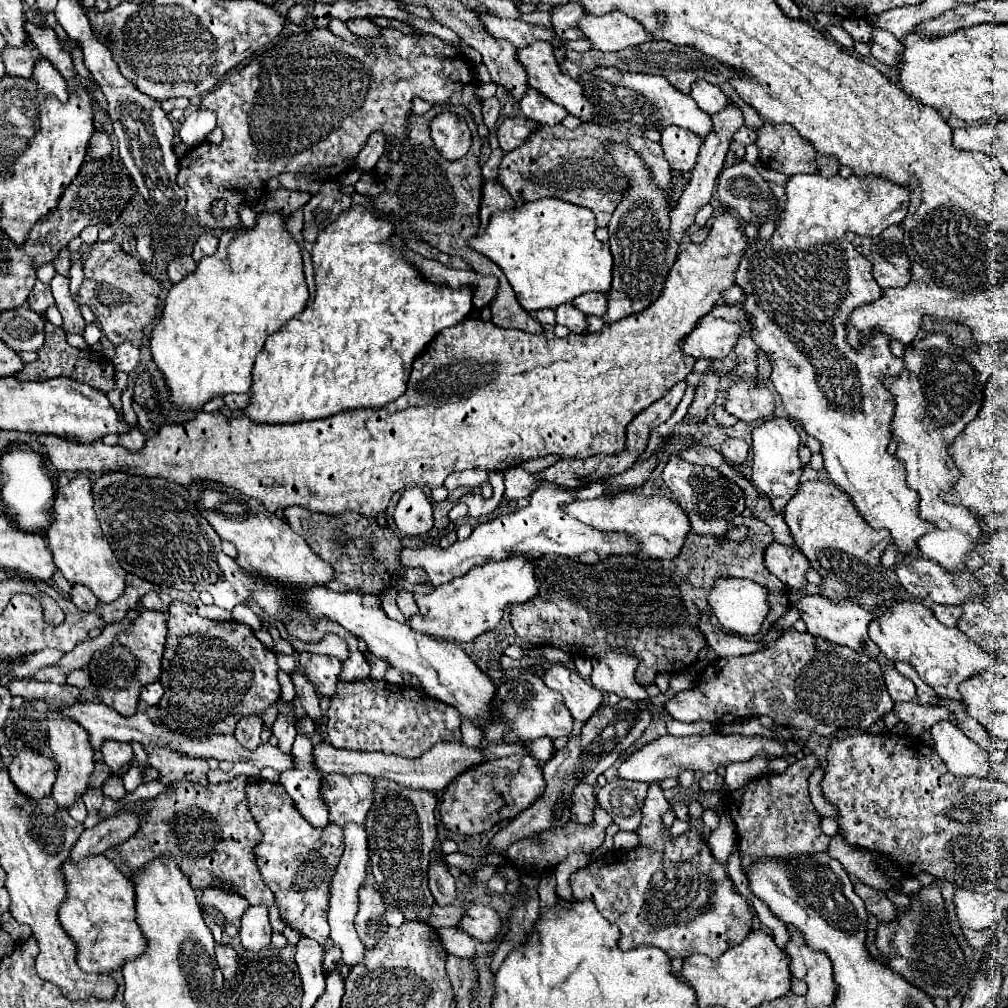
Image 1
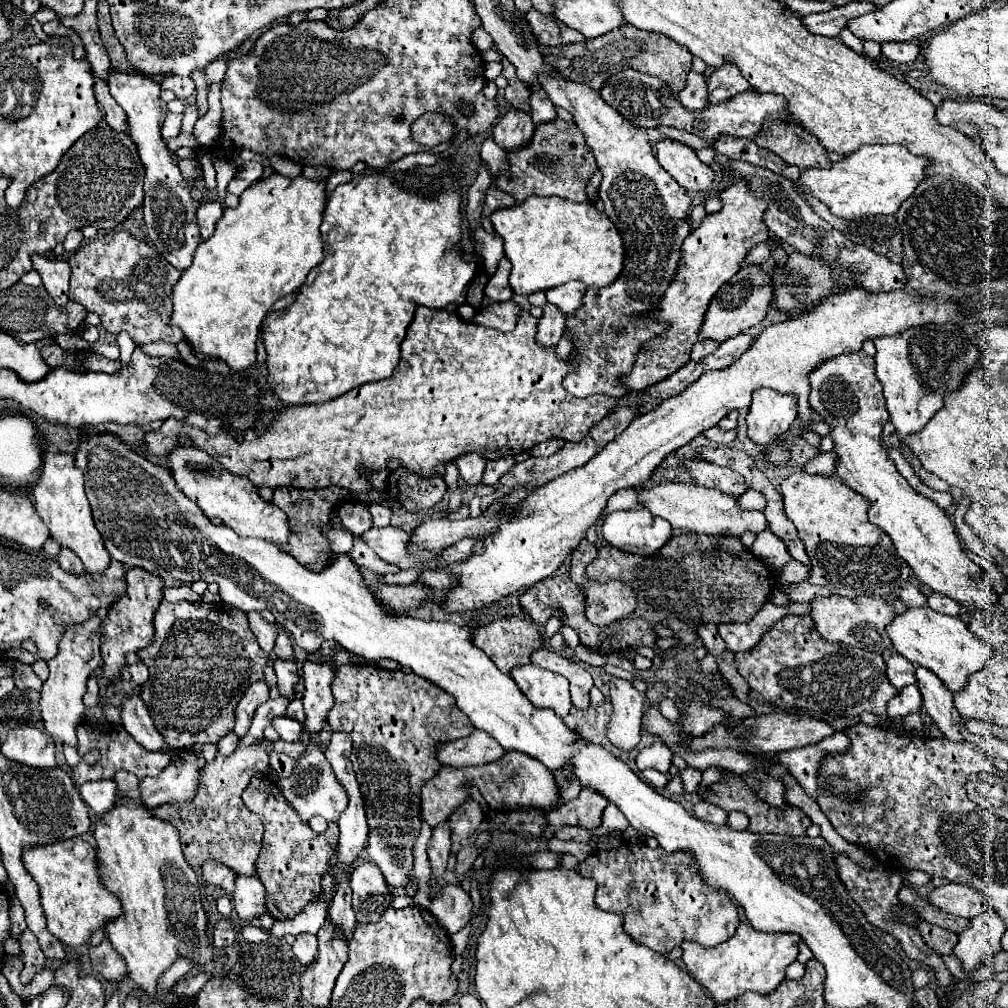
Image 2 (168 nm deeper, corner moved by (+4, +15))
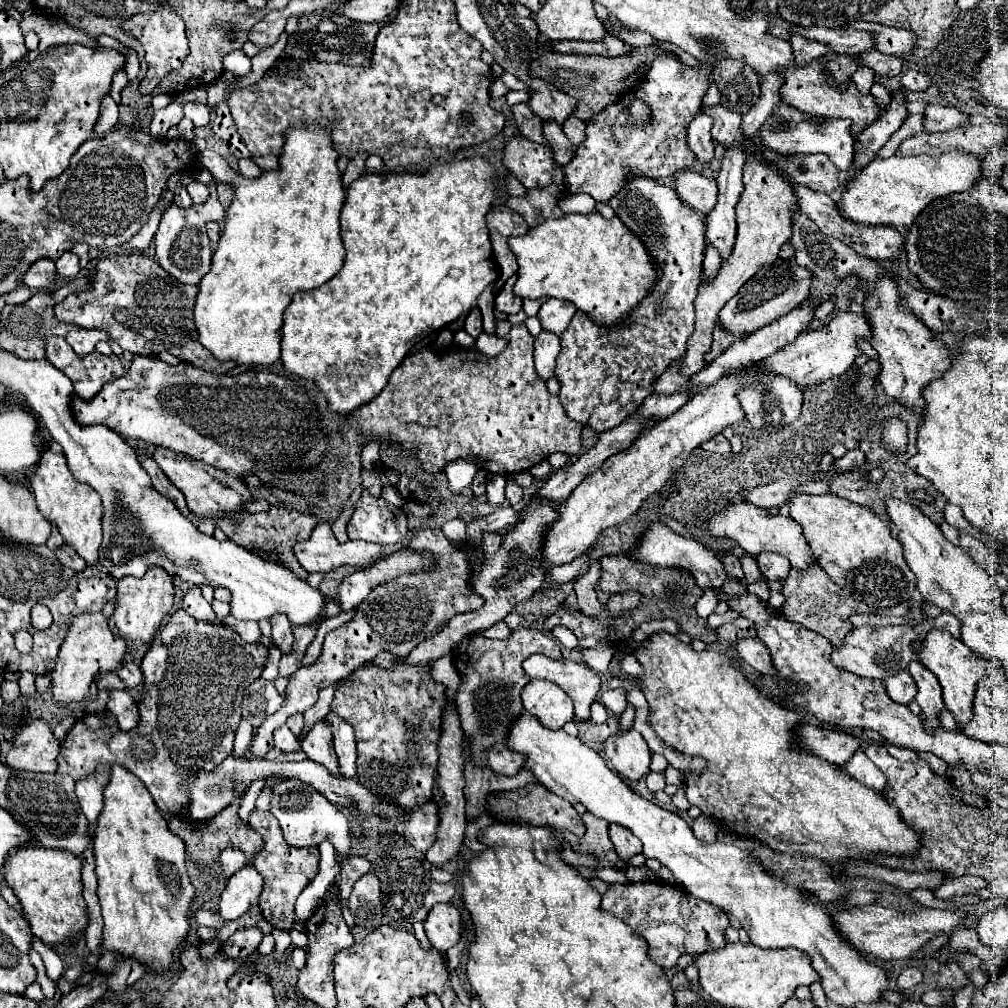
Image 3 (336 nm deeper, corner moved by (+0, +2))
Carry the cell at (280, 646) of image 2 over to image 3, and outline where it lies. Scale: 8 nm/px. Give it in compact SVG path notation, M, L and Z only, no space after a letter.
M274 614L270 618L270 624L272 624L272 640L278 644L278 648L284 654L288 654L292 650L292 642L294 642L292 626L290 626L288 618L284 618L284 614Z

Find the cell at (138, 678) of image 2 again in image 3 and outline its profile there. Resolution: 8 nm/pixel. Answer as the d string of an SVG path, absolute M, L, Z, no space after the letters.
M132 662L124 664L124 666L118 670L118 676L120 676L120 680L126 684L126 688L130 688L130 690L138 688L138 686L142 684L142 680L144 680L140 668L138 668L136 664L132 664Z

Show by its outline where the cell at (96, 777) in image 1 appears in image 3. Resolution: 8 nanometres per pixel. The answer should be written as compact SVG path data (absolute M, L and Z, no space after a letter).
M176 610L142 658L144 686L136 730L130 730L126 740L110 738L110 712L78 718L60 746L58 772L80 780L96 772L110 774L110 766L118 762L144 782L162 814L190 824L192 820L184 814L188 794L182 794L182 780L196 774L204 762L220 764L232 754L234 732L242 718L240 698L250 682L260 678L266 656L268 648L264 644L248 644L222 624L200 622L184 610Z

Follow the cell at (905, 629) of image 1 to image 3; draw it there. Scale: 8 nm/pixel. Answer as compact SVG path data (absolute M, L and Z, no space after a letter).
M930 630L922 644L918 644L916 650L920 662L936 674L940 680L942 692L944 692L944 704L954 714L958 726L964 726L972 720L972 700L976 692L976 684L982 676L996 670L996 664L992 660L978 658L962 640L956 640L952 634L946 634L946 630Z

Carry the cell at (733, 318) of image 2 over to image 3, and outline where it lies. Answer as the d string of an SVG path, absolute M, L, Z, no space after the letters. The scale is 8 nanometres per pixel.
M776 258L772 264L764 264L736 294L736 298L724 304L720 310L718 322L732 334L752 334L764 328L768 322L774 322L780 316L786 316L790 310L798 308L802 300L808 298L812 286L812 272L800 268L794 258Z

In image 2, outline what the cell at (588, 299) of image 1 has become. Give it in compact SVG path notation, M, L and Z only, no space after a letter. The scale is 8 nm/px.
M568 281L564 285L548 289L546 291L546 299L550 303L554 303L566 315L572 315L576 309L580 309L580 301L584 299L584 289L586 289L584 283Z

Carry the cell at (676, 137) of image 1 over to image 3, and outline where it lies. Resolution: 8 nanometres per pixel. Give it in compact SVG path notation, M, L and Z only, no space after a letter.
M682 170L676 174L676 192L684 204L700 214L710 214L716 206L716 180L706 178L694 170Z

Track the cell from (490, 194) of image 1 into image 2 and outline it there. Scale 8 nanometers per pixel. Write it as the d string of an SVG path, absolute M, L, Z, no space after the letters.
M488 189L486 191L486 199L484 199L484 209L482 209L482 227L484 227L484 231L486 233L492 233L492 223L490 223L490 213L492 211L496 211L496 209L500 209L500 207L512 207L516 201L508 195L508 193L504 193L504 191L500 191L500 189Z

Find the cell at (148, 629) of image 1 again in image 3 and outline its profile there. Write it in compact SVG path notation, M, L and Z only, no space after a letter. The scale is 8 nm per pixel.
M152 566L152 568L148 568L148 572L142 578L126 576L124 580L118 582L116 610L110 616L110 626L114 628L114 634L118 634L126 640L128 648L142 646L154 638L162 618L172 610L172 604L174 604L172 576L168 576L166 570Z

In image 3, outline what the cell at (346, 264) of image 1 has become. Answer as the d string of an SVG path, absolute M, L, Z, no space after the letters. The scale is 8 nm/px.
M464 158L436 164L424 172L364 172L348 188L340 214L346 262L326 284L300 292L284 312L282 362L288 374L322 386L328 404L336 412L352 412L376 398L392 370L404 356L432 332L470 312L484 292L498 278L492 244L486 228L486 214L498 198L496 174L480 158Z

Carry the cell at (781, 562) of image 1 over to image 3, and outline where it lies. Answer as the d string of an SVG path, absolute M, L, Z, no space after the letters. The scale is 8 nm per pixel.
M764 552L764 554L758 554L756 560L758 560L760 572L768 578L768 582L786 580L786 576L790 574L790 562L788 562L788 558L784 558L782 554Z

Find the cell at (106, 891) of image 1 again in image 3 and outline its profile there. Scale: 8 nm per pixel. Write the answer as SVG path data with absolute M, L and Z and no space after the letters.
M44 846L18 848L10 858L6 858L2 866L2 876L14 890L34 936L38 936L48 946L74 942L86 928L88 916L86 902L82 898L80 870L82 862L72 852Z

